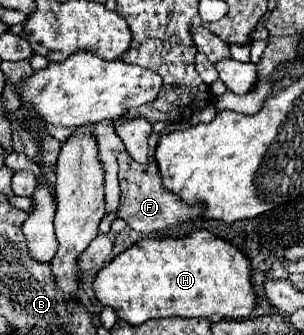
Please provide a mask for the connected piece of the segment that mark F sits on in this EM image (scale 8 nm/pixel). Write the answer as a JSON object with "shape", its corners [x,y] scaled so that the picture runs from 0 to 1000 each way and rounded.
{"shape":[[[411,451],[385,463],[391,487],[391,558],[398,558],[398,600],[391,600],[391,654],[405,654],[431,684],[457,696],[510,696],[530,684],[556,684],[569,672],[595,672],[622,654],[648,654],[655,618],[602,618],[576,582],[556,570],[536,570],[523,510],[510,499],[510,481],[490,469],[484,493],[444,487]]]}

